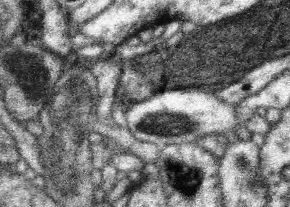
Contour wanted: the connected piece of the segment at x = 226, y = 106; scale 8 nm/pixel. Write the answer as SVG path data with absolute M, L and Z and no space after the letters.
M214 89L161 90L142 101L127 102L125 117L127 128L134 134L134 137L137 137L140 141L155 143L159 147L166 144L194 143L198 138L208 134L224 134L228 130L234 132L235 127L240 125L235 114L235 105L222 101L215 95Z

